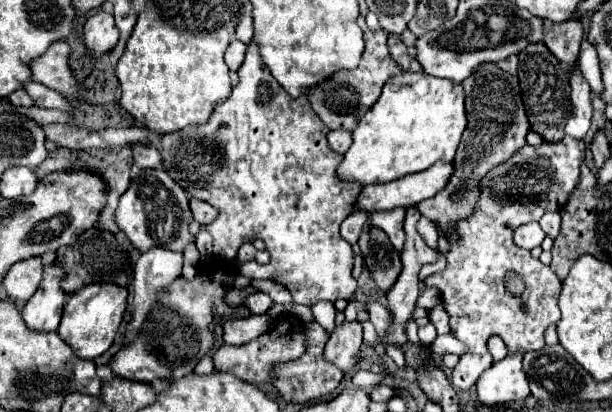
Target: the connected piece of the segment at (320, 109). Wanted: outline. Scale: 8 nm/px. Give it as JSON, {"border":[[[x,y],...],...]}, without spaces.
{"border":[[[359,16],[357,22],[359,22],[359,26],[363,30],[363,40],[365,40],[365,52],[361,56],[361,64],[355,70],[339,70],[339,72],[335,72],[333,76],[329,76],[323,82],[319,82],[313,88],[309,88],[309,92],[307,92],[311,108],[321,118],[321,122],[327,128],[331,128],[331,130],[335,130],[335,128],[353,130],[357,126],[357,122],[361,120],[361,116],[379,100],[383,84],[391,76],[405,72],[389,56],[389,48],[387,48],[387,36],[389,36],[389,32],[385,32],[385,30],[371,32],[367,28],[367,24],[365,24],[365,16]]]}

